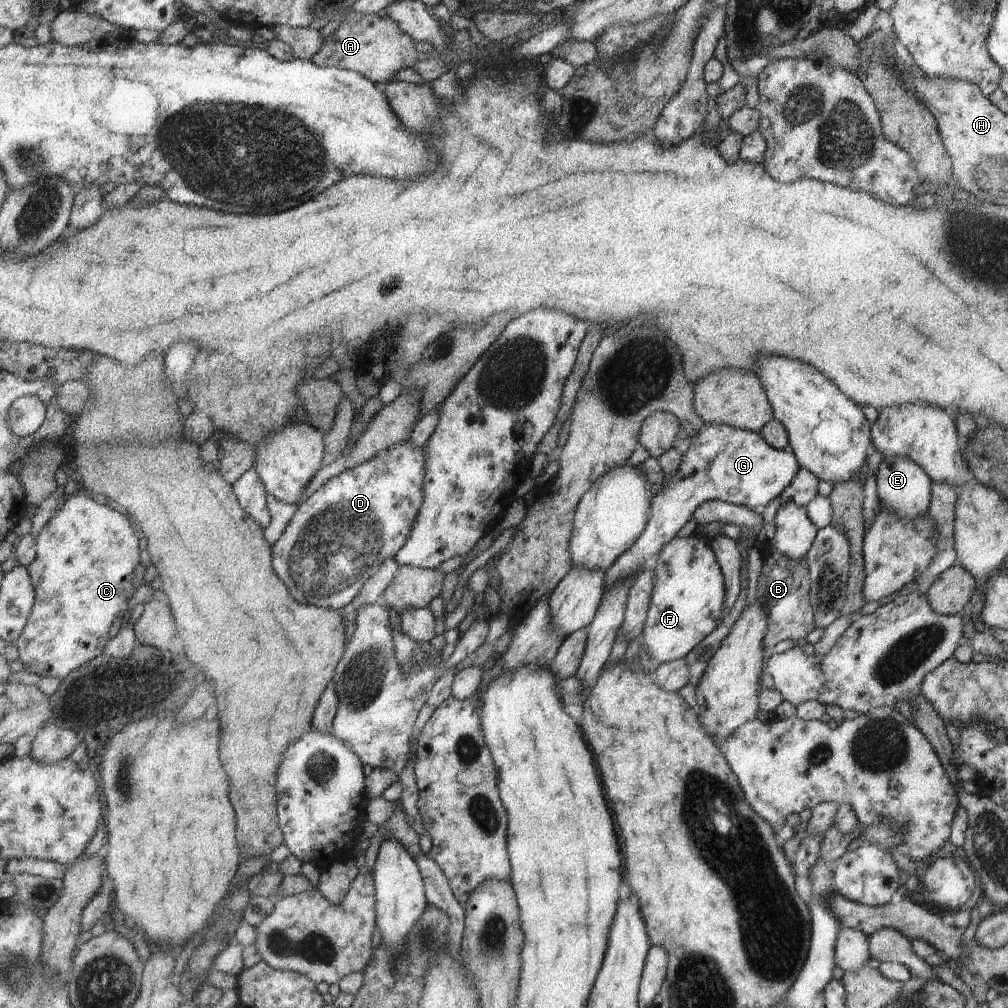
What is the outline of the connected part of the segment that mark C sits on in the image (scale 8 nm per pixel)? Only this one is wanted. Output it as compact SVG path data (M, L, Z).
M85 491L67 499L54 516L37 534L36 557L28 566L34 583L36 603L30 620L15 645L19 658L29 671L39 676L65 678L81 664L97 659L104 654L109 642L109 628L123 612L129 615L129 598L133 592L133 572L141 560L141 548L137 532L127 516L111 506L93 500Z

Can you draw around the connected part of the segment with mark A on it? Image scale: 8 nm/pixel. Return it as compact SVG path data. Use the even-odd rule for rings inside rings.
M350 10L343 15L341 26L324 38L322 49L311 60L320 67L337 67L360 72L376 85L384 87L395 78L397 72L405 68L413 69L421 60L417 58L415 42L416 40L388 15L361 15Z

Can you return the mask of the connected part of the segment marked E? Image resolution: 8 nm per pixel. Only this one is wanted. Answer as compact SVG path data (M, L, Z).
M895 455L882 457L872 480L876 485L876 495L881 505L893 509L902 519L912 519L927 512L930 497L930 478L909 457Z

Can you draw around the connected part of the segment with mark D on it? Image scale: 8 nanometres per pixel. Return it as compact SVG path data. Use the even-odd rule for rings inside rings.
M411 440L399 443L397 446L387 450L382 450L374 459L364 462L362 465L355 467L347 467L347 469L329 479L325 484L321 485L308 499L299 504L298 509L286 526L280 538L273 544L274 569L282 578L282 581L291 591L294 599L304 605L313 605L326 609L349 609L354 598L365 588L367 581L374 577L384 562L395 558L396 554L410 540L410 534L414 529L414 524L418 520L420 511L424 501L426 500L426 492L424 491L424 482L426 480L427 459L425 446L416 447Z

